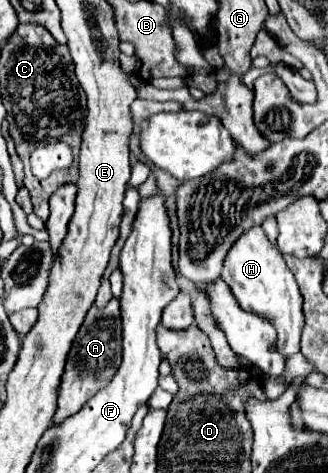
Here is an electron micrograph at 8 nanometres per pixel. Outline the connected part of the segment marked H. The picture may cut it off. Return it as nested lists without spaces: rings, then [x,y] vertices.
[[[251,227],[245,231],[229,249],[221,279],[231,287],[233,295],[239,299],[239,305],[249,311],[269,319],[277,329],[277,351],[286,358],[300,351],[301,329],[303,329],[303,309],[301,309],[301,293],[295,283],[293,273],[285,265],[281,251],[267,239],[261,227]]]

